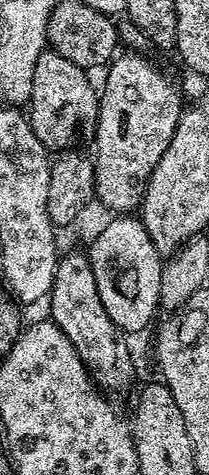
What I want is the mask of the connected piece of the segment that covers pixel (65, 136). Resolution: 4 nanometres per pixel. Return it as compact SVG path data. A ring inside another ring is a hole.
M45 49L36 60L36 76L32 80L32 92L28 103L28 117L36 140L46 146L50 152L65 152L75 145L74 137L78 126L93 127L98 120L99 91L94 90L90 78L83 67L64 60L60 52Z

